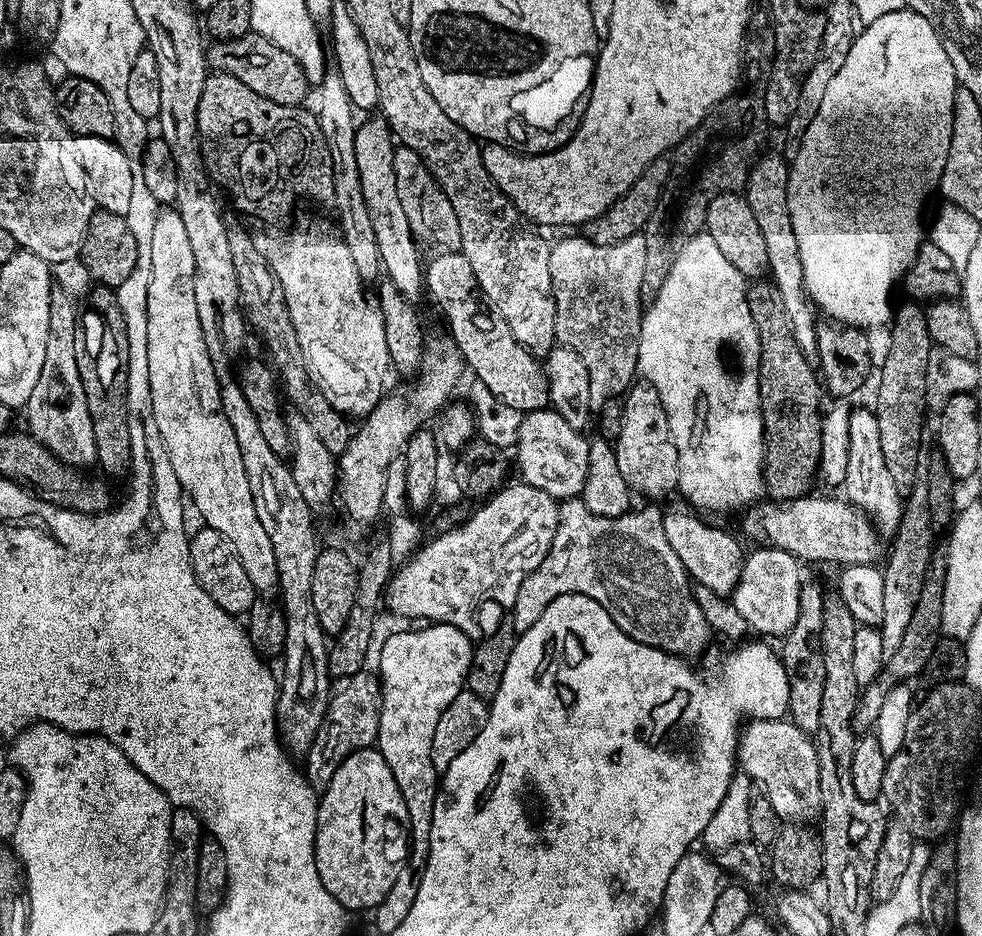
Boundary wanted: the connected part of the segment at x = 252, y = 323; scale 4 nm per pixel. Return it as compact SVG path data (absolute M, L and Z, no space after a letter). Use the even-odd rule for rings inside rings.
M229 227L227 232L230 258L234 265L234 274L238 280L239 302L245 321L249 327L258 332L270 356L271 367L279 378L285 397L293 403L293 409L301 412L306 418L318 440L326 446L326 450L339 456L351 440L352 430L349 429L347 419L335 410L326 396L317 388L309 377L305 364L305 355L298 343L298 336L294 331L294 324L290 321L290 312L278 293L278 285L272 273L269 259L263 256L251 236L242 228Z

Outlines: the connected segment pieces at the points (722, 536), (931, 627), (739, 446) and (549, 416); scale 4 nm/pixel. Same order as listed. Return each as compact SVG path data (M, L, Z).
M691 511L688 512L672 512L663 517L664 529L666 530L666 542L670 542L670 547L674 550L674 554L678 554L678 558L682 558L682 566L687 570L689 577L696 584L706 586L712 590L714 594L720 597L731 597L733 590L736 588L737 582L740 581L742 574L742 566L744 565L745 549L740 549L740 544L727 532L724 528L715 528L712 524L707 524L704 520L699 520Z
M942 546L935 547L931 560L922 580L922 589L918 597L918 603L912 613L912 617L904 631L903 639L896 653L884 663L883 669L874 683L867 684L861 691L855 714L852 718L853 729L860 734L871 731L877 722L878 715L888 692L896 686L903 685L910 678L915 679L922 673L925 664L929 661L933 651L941 639L942 594L945 593L946 570L948 569L947 549Z
M706 230L692 236L682 246L682 250L674 258L670 270L659 281L656 297L652 305L647 305L640 322L640 341L638 342L638 362L636 367L639 375L643 377L651 388L658 390L658 398L662 398L662 406L666 410L666 418L670 422L670 434L674 438L674 446L678 450L678 492L684 495L691 507L705 508L708 512L728 512L731 508L744 508L755 505L764 491L764 427L760 413L760 391L758 390L758 360L752 360L752 332L755 330L754 318L750 318L750 306L746 291L746 278L722 255L718 250L714 238Z
M551 407L523 413L514 447L516 464L520 467L519 479L550 494L558 502L579 497L588 473L589 446L589 441L580 436L583 435L569 426L566 418L553 412Z

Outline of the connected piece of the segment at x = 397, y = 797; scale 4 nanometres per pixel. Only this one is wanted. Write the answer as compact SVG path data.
M379 747L359 748L357 752L350 754L344 759L342 766L338 766L338 770L334 770L334 778L330 778L330 786L318 800L316 810L316 865L318 866L318 874L322 878L322 886L326 886L326 890L330 895L344 908L349 910L355 910L355 908L374 910L382 902L382 898L386 898L386 894L390 894L390 886L394 886L394 882L398 882L398 874L405 871L409 860L410 825L406 802L402 798L402 790L398 788L398 782L394 780L394 774L390 770L386 758L382 758Z

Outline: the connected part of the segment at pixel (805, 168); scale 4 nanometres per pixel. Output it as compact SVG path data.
M905 7L894 14L885 14L883 18L863 25L855 33L846 62L831 79L826 94L819 103L818 112L798 141L797 154L788 166L788 209L790 222L794 226L794 238L798 242L798 258L802 264L804 289L812 303L829 321L863 330L880 330L880 327L883 329L891 321L894 315L892 287L895 284L897 287L898 282L903 281L905 272L919 254L922 241L920 211L924 208L924 199L939 185L947 155L950 154L951 123L954 120L957 87L954 66L950 58L946 58L946 50L942 50L942 42L934 26L930 26L930 22L922 18L922 14Z

